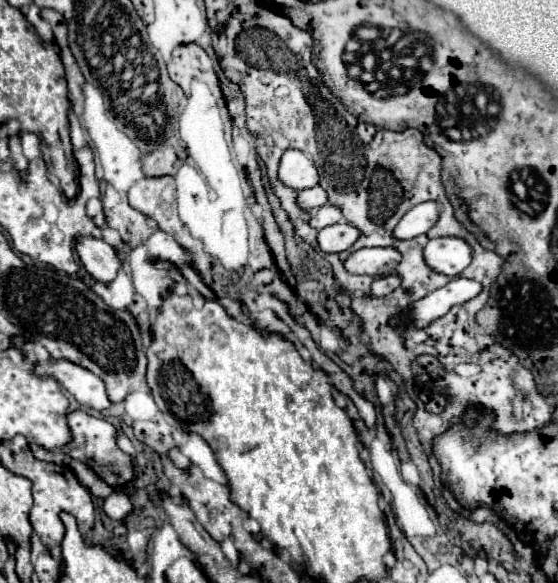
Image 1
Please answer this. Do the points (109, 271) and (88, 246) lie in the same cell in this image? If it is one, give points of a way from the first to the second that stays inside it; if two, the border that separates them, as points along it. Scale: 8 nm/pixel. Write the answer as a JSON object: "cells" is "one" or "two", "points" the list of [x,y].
{"cells":"one","points":[[105,255]]}

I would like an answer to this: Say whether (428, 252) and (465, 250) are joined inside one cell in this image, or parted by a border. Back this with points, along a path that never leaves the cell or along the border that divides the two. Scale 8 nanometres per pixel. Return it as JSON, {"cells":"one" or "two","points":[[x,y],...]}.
{"cells":"one","points":[[447,254]]}

